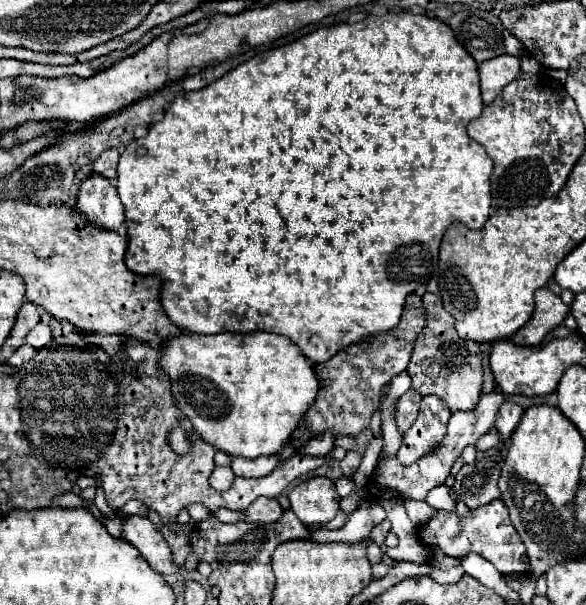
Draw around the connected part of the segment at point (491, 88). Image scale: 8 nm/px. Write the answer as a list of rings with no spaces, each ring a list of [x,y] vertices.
[[[497,56],[495,60],[487,60],[479,64],[479,78],[481,78],[481,96],[483,104],[491,104],[499,92],[519,76],[521,60],[517,56]]]

